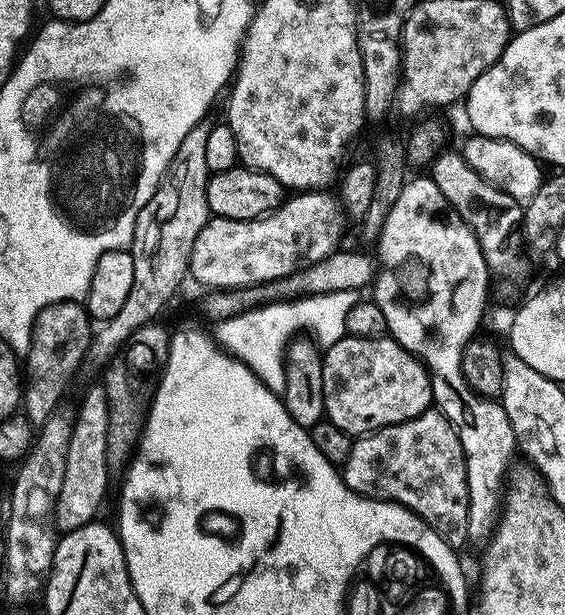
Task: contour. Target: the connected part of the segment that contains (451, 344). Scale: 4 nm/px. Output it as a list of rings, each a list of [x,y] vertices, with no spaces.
[[[425,177],[425,179],[410,178],[406,182],[403,193],[399,193],[399,197],[395,200],[395,205],[391,205],[391,213],[387,213],[387,221],[383,221],[383,229],[377,237],[375,244],[376,262],[379,264],[379,270],[376,272],[375,278],[371,284],[372,302],[379,305],[379,309],[383,309],[383,321],[385,322],[385,330],[398,343],[403,345],[403,349],[407,349],[413,354],[416,359],[424,363],[425,368],[429,370],[429,380],[433,386],[433,403],[436,410],[441,411],[446,417],[447,421],[453,423],[453,427],[459,433],[459,441],[463,445],[463,453],[465,454],[465,464],[467,465],[467,493],[469,494],[469,534],[477,537],[480,531],[484,533],[490,532],[495,525],[495,518],[499,513],[499,506],[503,501],[502,489],[504,478],[507,474],[514,453],[518,450],[517,438],[513,432],[511,421],[507,421],[507,413],[501,407],[500,402],[496,398],[479,395],[472,391],[469,387],[469,382],[463,377],[463,349],[468,345],[469,340],[478,334],[477,326],[481,323],[481,318],[485,315],[485,302],[488,301],[489,295],[491,299],[491,287],[489,291],[489,271],[491,271],[491,264],[486,261],[485,254],[481,252],[479,241],[475,237],[475,233],[469,227],[466,227],[464,221],[459,217],[459,213],[453,210],[453,207],[447,201],[447,197],[443,197],[443,193],[439,193],[439,185],[435,185],[432,177]]]

